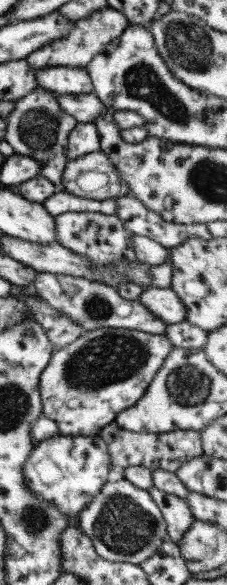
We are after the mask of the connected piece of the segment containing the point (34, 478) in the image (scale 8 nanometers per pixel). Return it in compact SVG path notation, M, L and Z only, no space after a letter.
M61 434L36 443L24 466L26 486L53 504L63 515L77 516L110 480L108 444L97 436L63 436Z

